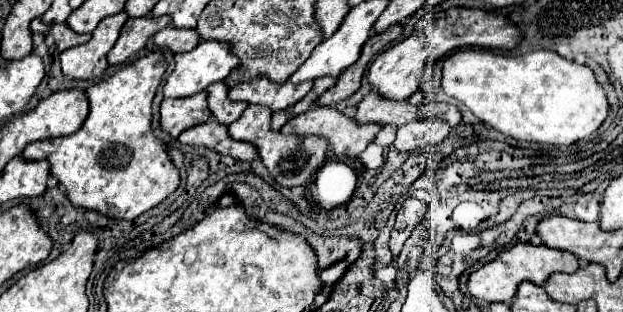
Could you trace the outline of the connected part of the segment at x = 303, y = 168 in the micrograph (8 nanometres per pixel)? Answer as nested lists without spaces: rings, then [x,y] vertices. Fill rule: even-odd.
[[[249,105],[245,109],[245,113],[233,121],[227,129],[229,129],[229,137],[235,141],[245,141],[257,147],[257,155],[263,161],[263,165],[267,167],[267,171],[271,173],[275,187],[297,187],[297,185],[307,185],[311,181],[311,177],[323,167],[325,157],[327,157],[327,143],[323,139],[317,137],[295,137],[295,135],[281,135],[269,129],[269,121],[271,121],[271,111],[267,107],[259,107],[259,105]]]

